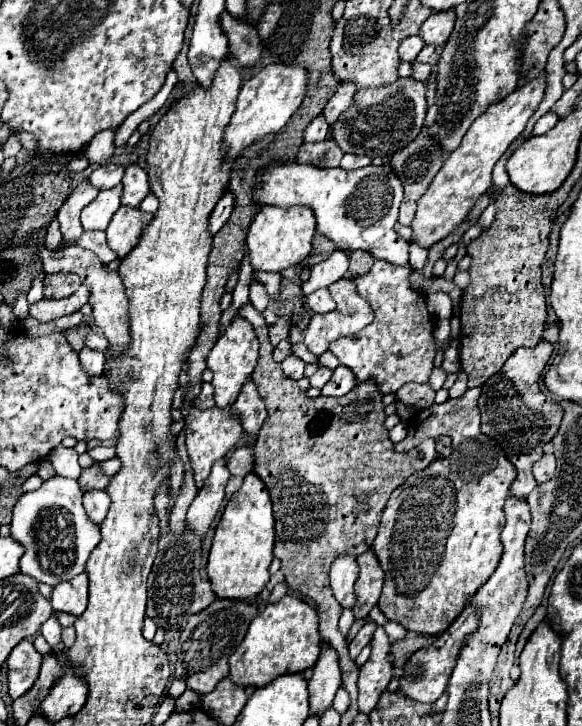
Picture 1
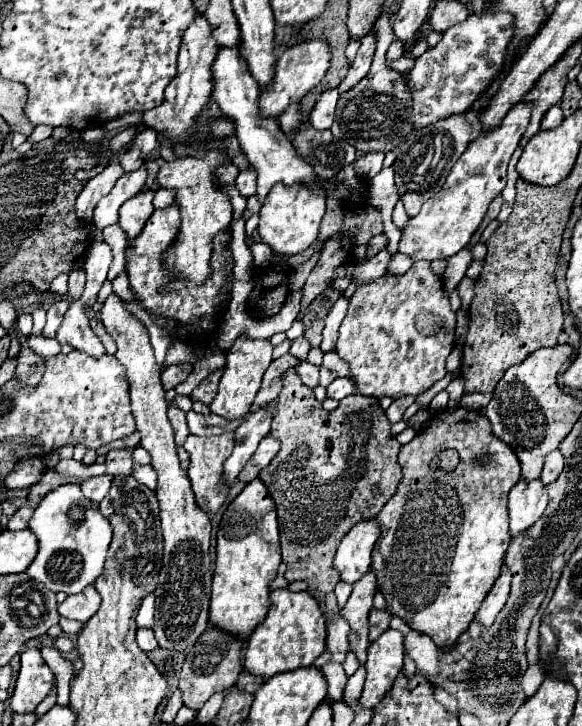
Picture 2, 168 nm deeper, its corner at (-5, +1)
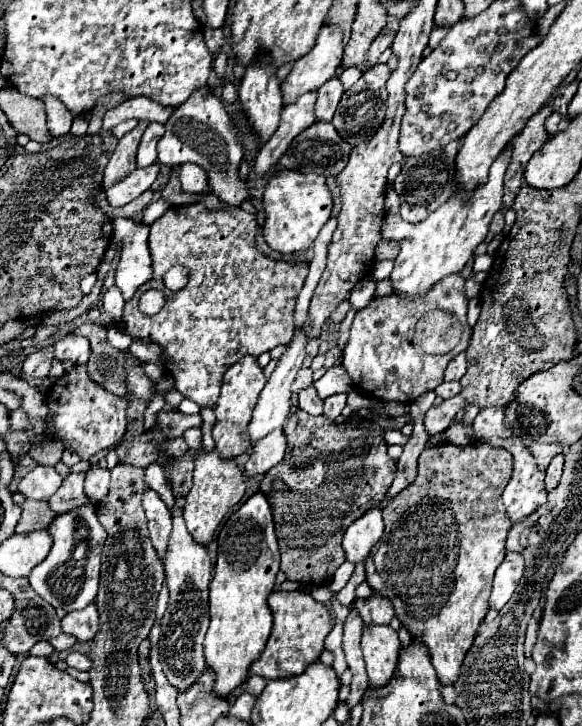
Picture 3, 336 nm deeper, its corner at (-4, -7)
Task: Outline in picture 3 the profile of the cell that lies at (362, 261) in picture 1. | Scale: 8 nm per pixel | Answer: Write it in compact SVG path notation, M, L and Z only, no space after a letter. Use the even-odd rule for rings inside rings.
M382 239L382 241L378 243L374 255L376 255L376 261L382 261L382 259L396 259L398 251L400 251L400 245L398 245L396 241L386 241L386 239Z

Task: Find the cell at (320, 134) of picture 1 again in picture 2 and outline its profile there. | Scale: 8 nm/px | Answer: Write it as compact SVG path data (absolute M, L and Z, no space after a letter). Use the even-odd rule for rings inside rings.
M337 87L327 89L327 91L321 93L321 97L317 99L315 107L313 107L311 113L309 113L309 123L311 123L315 129L329 129L329 127L331 127L333 117L335 117L337 99L339 99Z

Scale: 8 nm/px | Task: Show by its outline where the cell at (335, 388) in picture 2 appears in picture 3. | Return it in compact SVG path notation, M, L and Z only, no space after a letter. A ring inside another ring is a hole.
M344 393L330 395L330 399L324 399L324 415L328 419L336 419L342 413L344 405L346 405L346 395Z

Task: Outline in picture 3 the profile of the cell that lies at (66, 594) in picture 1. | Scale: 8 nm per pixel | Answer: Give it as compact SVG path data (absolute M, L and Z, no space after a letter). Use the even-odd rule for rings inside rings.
M90 603L86 609L70 611L62 619L62 631L74 635L78 641L90 641L98 631L98 609Z

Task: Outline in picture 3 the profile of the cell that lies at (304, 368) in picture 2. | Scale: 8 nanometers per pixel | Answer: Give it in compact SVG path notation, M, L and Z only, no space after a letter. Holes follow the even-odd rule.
M310 385L298 393L298 405L300 405L300 409L304 409L310 415L322 415L322 399L318 397L314 385Z

